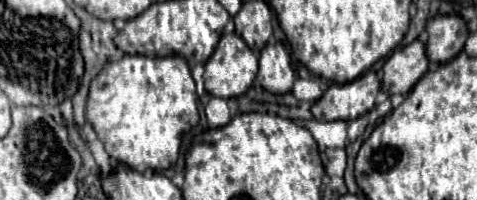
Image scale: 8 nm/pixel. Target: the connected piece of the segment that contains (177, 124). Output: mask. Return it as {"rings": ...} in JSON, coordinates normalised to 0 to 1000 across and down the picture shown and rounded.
{"rings":[[[260,270],[243,310],[226,310],[214,360],[193,400],[184,510],[180,510],[180,610],[193,620],[205,700],[218,720],[222,760],[252,800],[277,850],[352,850],[373,800],[373,750],[382,670],[415,620],[415,480],[407,440],[407,390],[398,330],[382,280],[310,290]]]}

